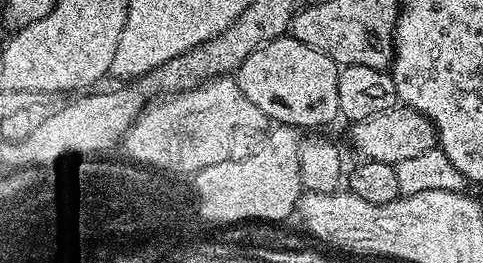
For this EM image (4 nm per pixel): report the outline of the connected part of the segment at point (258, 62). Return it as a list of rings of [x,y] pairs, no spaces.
[[[285,35],[246,55],[240,68],[236,70],[234,79],[242,95],[246,95],[246,99],[250,99],[250,103],[254,103],[254,107],[258,107],[258,111],[262,111],[262,115],[266,115],[269,122],[276,125],[294,125],[301,131],[316,131],[319,130],[316,129],[319,125],[328,125],[340,117],[338,75],[341,71],[341,66],[322,51],[302,43],[294,36]]]

